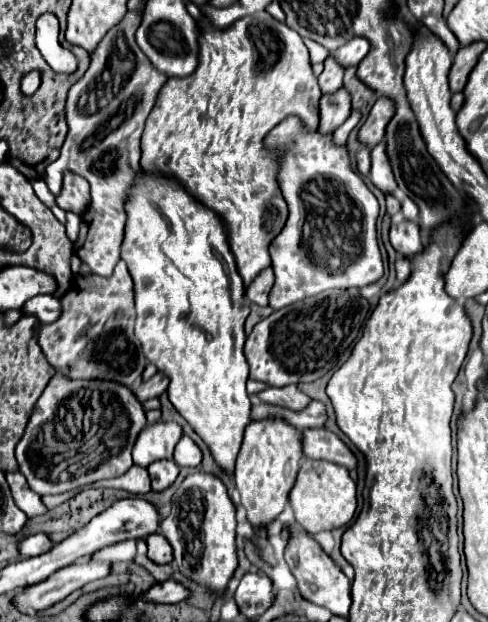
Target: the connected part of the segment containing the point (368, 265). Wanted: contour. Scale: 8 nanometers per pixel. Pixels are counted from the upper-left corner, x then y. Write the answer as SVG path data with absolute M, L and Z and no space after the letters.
M288 115L280 125L276 125L266 135L264 145L278 153L278 183L290 211L284 229L270 243L270 259L276 275L276 283L270 291L270 307L282 309L328 289L360 289L378 281L384 275L376 239L378 201L364 179L352 169L346 145L334 143L332 133L324 135L320 131L308 131L296 115Z

